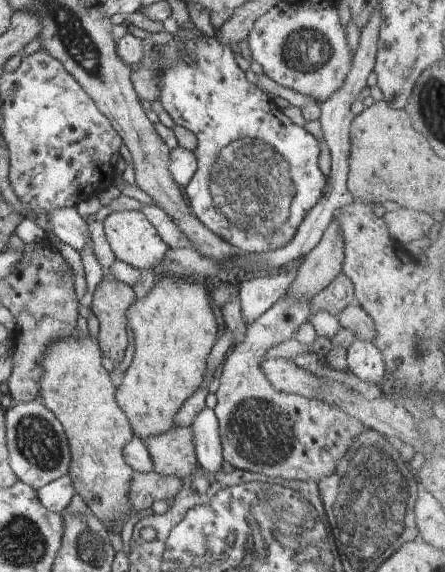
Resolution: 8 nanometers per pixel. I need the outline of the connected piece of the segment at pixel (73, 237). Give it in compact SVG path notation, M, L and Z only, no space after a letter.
M75 207L51 209L50 214L43 219L49 223L53 234L60 241L72 246L77 252L81 253L85 247L92 247L89 225L81 218Z

